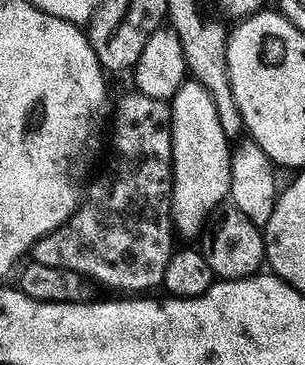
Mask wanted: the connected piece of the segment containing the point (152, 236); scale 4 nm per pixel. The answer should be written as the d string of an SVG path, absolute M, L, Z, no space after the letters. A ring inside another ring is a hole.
M129 90L124 97L116 104L116 117L111 117L110 132L112 128L112 148L116 153L112 156L112 173L104 176L101 180L93 179L87 185L86 195L82 203L77 208L75 214L60 228L55 228L50 234L46 234L34 247L30 253L31 259L42 266L54 266L65 272L75 272L77 276L85 281L97 280L104 288L117 288L120 294L148 294L151 288L159 289L164 282L166 274L166 262L172 256L174 243L174 225L172 223L172 110L165 101L158 98L150 98L146 94L135 90Z

